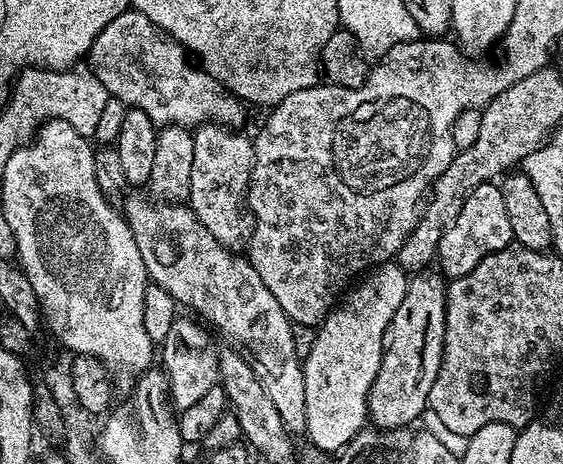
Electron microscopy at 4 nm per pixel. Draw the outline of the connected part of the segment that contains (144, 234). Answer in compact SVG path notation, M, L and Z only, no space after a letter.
M129 193L122 202L122 213L126 224L133 233L136 248L144 261L147 279L161 289L169 299L181 307L190 306L205 323L210 322L217 332L238 352L252 372L260 381L271 398L281 421L291 435L300 436L306 431L307 414L305 414L304 378L302 358L295 350L295 340L292 338L293 323L284 314L280 304L276 302L264 280L250 264L247 257L234 255L233 251L223 247L218 239L213 238L210 231L200 225L189 205L180 202L152 202L140 194Z

